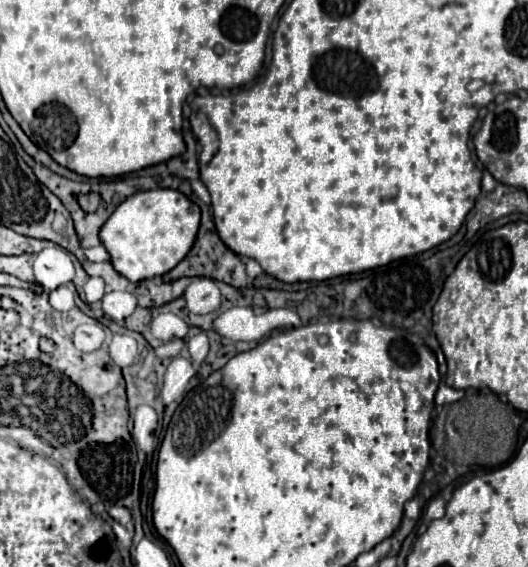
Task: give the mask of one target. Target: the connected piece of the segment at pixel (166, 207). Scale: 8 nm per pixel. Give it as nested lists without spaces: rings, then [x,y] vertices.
[[[171,188],[143,190],[125,198],[101,226],[99,238],[111,256],[113,268],[131,282],[163,276],[173,270],[191,250],[201,212],[185,194]]]

